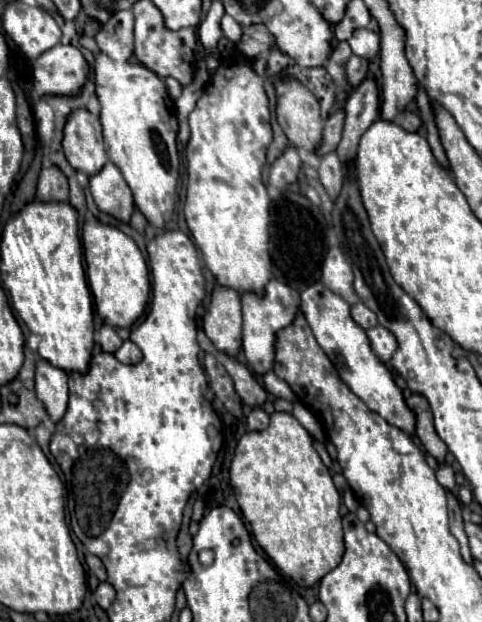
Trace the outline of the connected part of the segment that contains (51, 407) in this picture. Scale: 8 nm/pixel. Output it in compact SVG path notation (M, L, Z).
M41 359L35 373L35 391L51 421L59 423L67 411L67 373Z

